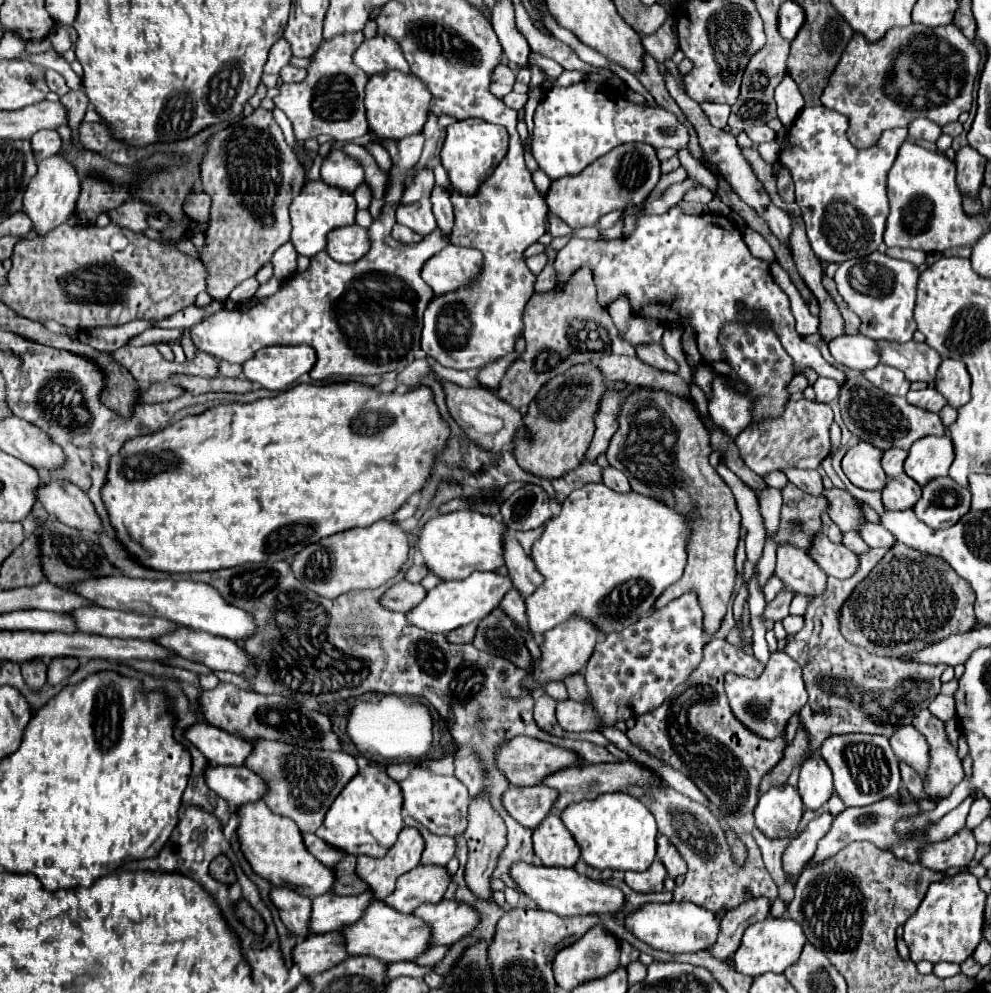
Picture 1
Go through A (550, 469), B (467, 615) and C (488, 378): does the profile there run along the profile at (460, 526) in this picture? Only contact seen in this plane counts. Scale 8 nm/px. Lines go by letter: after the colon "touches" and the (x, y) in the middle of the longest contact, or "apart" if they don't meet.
A: apart
B: touches (469, 574)
C: apart

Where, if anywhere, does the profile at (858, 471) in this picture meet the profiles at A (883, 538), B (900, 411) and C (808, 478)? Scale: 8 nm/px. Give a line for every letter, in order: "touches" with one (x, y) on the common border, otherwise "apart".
A: apart
B: touches (871, 444)
C: apart

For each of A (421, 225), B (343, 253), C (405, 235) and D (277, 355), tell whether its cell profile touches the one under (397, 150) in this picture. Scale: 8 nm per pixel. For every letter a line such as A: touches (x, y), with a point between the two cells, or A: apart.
A: touches (395, 213)
B: touches (356, 260)
C: touches (401, 240)
D: touches (289, 344)

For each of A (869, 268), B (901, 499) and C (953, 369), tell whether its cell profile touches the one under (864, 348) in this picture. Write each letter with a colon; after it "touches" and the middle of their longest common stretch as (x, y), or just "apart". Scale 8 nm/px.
A: touches (867, 335)
B: apart
C: apart

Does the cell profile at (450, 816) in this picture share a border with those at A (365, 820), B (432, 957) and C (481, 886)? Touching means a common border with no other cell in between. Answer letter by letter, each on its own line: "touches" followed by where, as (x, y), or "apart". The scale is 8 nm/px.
A: touches (402, 796)
B: apart
C: touches (467, 816)

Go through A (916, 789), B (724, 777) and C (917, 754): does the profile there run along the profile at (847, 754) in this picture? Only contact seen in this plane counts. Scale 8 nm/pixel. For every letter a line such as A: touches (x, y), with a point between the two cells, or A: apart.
A: touches (899, 773)
B: apart
C: touches (892, 750)

